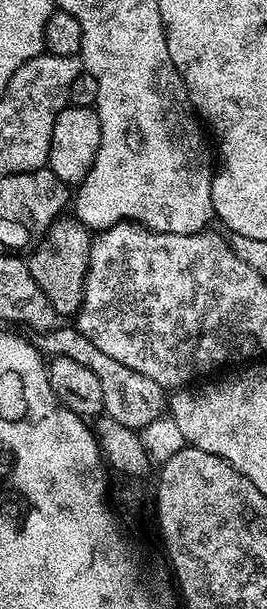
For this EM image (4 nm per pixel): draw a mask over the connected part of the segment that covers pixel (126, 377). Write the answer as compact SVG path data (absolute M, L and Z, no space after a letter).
M59 325L53 331L45 332L41 339L40 350L43 356L72 357L72 361L80 361L80 365L88 365L88 369L96 373L100 389L104 389L105 414L111 419L120 421L120 425L141 432L150 422L165 416L168 407L165 388L152 381L152 377L144 377L144 373L136 373L136 369L128 369L128 365L120 365L120 361L108 357L108 353L96 349L96 345L92 345L92 341L88 341L88 337L84 337L84 333L80 333L77 326Z

